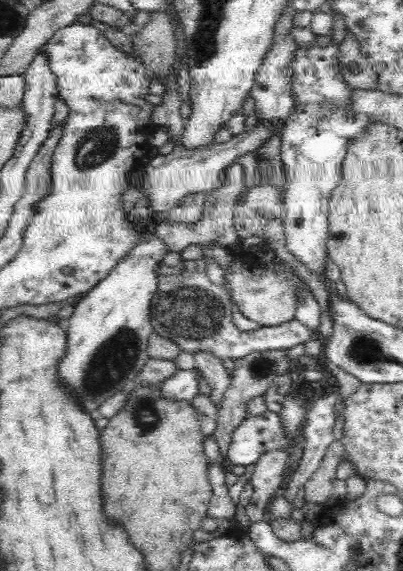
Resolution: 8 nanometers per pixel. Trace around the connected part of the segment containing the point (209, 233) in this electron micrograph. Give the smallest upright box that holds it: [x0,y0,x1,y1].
[154,163,246,253]

